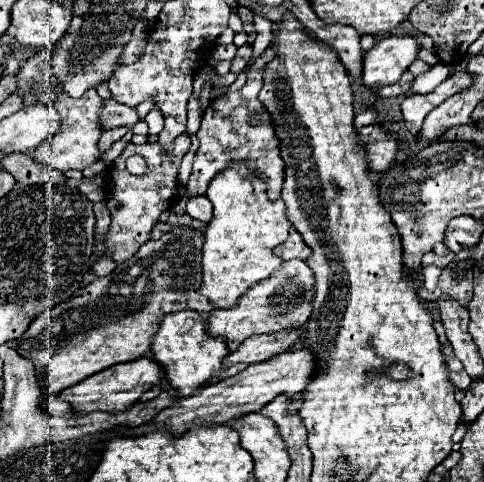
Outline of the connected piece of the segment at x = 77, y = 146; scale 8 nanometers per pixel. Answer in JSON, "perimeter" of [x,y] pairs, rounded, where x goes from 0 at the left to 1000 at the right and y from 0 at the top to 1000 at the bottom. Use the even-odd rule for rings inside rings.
{"perimeter":[[[188,183],[171,195],[167,207],[151,207],[143,203],[134,191],[122,195],[118,212],[110,216],[110,224],[122,232],[126,241],[126,270],[118,278],[110,278],[101,290],[93,290],[76,311],[72,311],[72,332],[81,340],[93,340],[93,344],[110,344],[126,357],[138,357],[138,353],[171,353],[180,344],[188,344],[196,332],[209,328],[209,315],[200,307],[200,295],[213,278],[213,266],[209,266],[209,216],[213,216],[213,203]]]}

